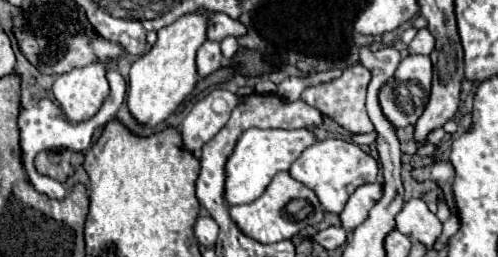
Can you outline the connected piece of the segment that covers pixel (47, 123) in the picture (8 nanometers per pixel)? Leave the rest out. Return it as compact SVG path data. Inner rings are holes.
M109 69L107 73L107 81L111 85L111 93L109 93L109 101L105 101L101 105L101 109L97 111L97 115L93 115L91 119L87 121L81 121L81 123L69 123L65 121L63 117L63 111L51 103L51 101L37 101L33 107L29 109L23 109L21 115L19 115L19 129L21 129L21 151L23 151L23 165L27 169L27 175L29 175L29 181L31 181L31 173L33 173L33 167L35 167L35 157L39 151L43 149L71 149L71 151L85 151L91 147L91 137L93 137L93 131L97 127L103 127L107 121L111 121L115 117L115 113L119 111L123 99L125 99L125 79L121 77L121 73L117 69Z

